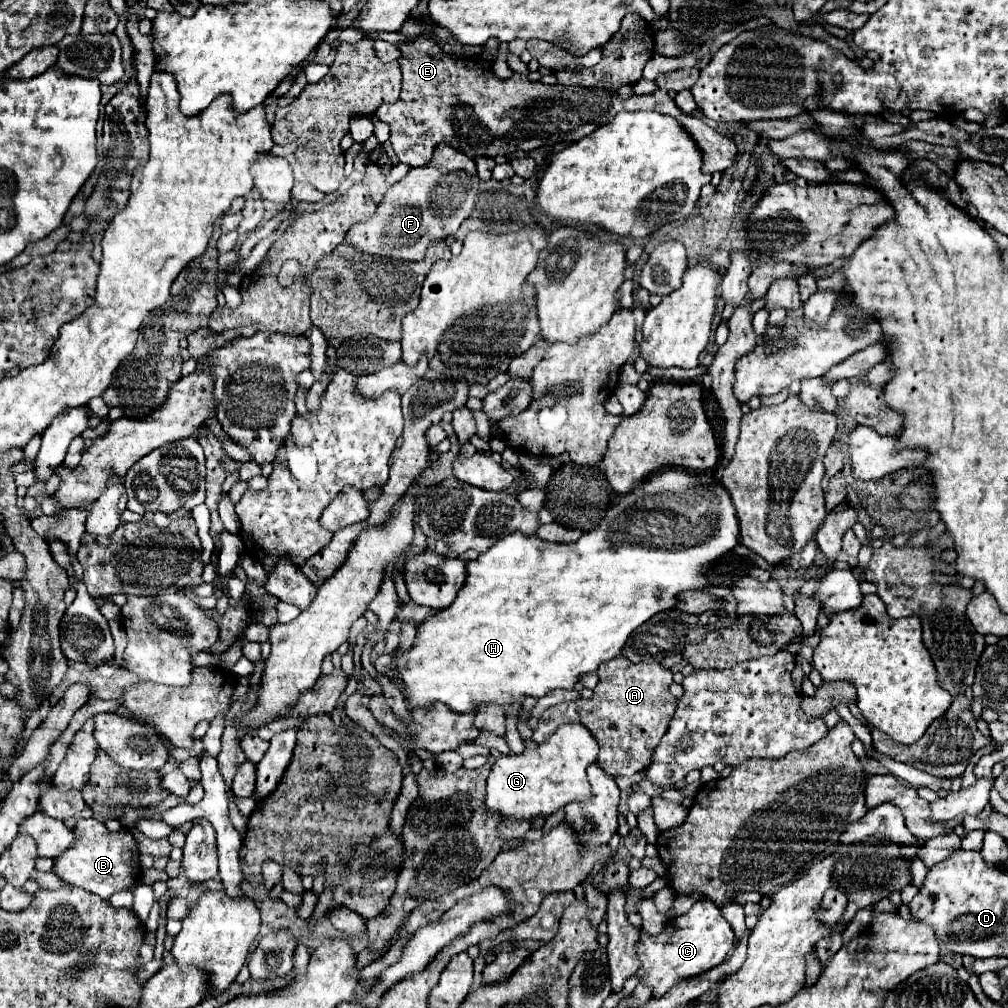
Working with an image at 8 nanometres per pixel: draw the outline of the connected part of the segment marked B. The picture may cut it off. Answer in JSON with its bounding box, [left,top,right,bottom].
[54,819,140,899]

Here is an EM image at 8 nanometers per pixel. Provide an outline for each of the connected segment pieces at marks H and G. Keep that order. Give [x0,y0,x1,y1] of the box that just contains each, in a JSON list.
[[374,467,738,715],[486,725,598,821]]

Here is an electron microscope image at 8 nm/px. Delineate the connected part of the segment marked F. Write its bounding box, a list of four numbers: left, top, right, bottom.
[346,143,480,261]

